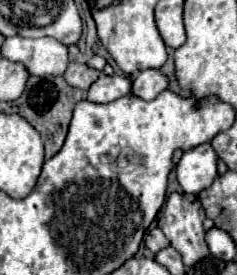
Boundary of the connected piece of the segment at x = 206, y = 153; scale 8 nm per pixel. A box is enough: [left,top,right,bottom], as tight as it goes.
[176,142,218,194]

